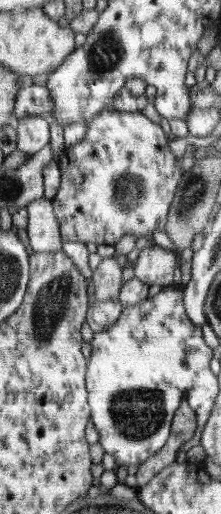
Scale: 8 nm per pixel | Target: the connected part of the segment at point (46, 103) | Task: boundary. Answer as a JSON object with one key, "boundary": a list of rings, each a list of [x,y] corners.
{"boundary":[[[28,86],[20,88],[16,98],[16,116],[22,120],[25,116],[49,116],[53,113],[53,100],[46,87]]]}

